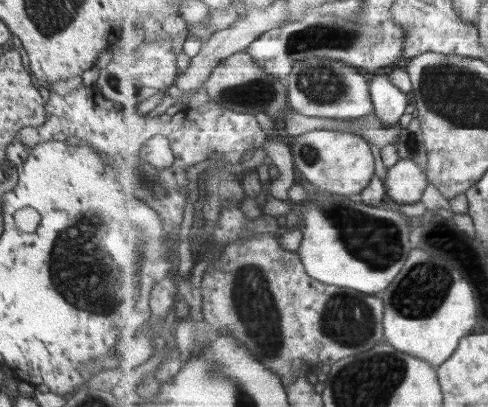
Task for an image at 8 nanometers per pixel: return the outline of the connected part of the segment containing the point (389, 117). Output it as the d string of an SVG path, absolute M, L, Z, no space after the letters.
M389 74L374 77L371 84L376 113L387 124L397 124L409 112L410 94L397 86Z

